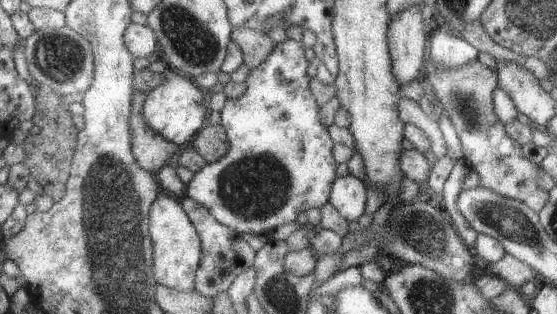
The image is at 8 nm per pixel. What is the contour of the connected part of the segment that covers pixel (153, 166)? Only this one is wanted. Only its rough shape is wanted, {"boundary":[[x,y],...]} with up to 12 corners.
{"boundary":[[148,95],[132,96],[132,150],[157,174],[180,146],[154,132],[143,110]]}

